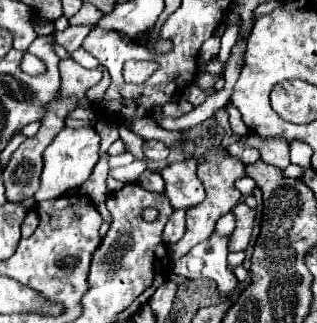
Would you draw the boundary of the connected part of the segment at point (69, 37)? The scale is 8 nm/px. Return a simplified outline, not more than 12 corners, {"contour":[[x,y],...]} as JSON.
{"contour":[[88,25],[56,31],[54,39],[68,53],[82,45],[92,31]]}

